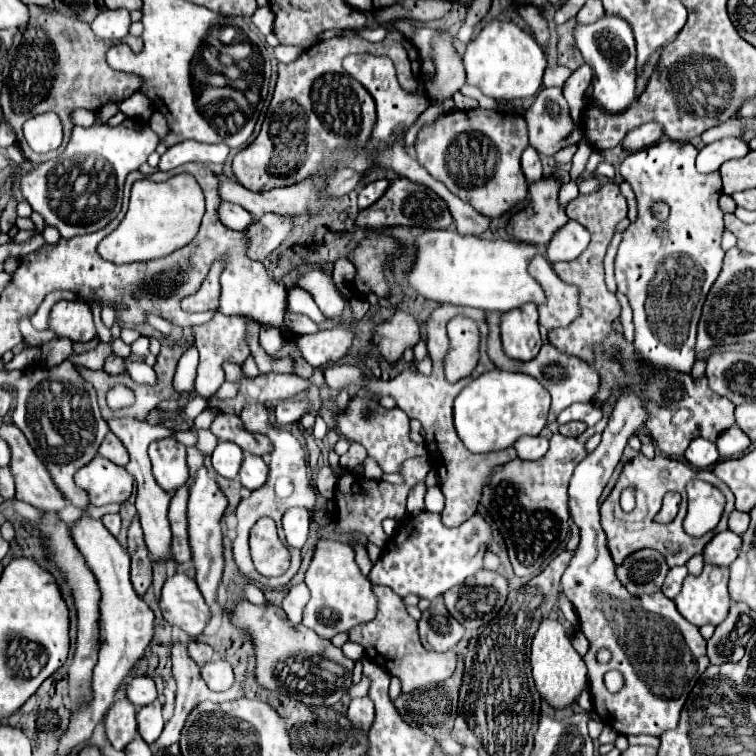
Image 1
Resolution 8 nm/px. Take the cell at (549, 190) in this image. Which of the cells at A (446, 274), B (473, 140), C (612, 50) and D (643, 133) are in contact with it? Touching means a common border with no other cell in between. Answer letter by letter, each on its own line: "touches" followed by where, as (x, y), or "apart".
A: touches (523, 241)
B: touches (528, 191)
C: apart
D: apart

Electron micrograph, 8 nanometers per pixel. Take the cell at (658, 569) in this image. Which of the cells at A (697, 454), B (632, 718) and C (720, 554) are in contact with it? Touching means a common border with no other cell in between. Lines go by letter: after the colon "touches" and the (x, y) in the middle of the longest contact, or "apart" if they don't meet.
A: apart
B: touches (627, 589)
C: apart

